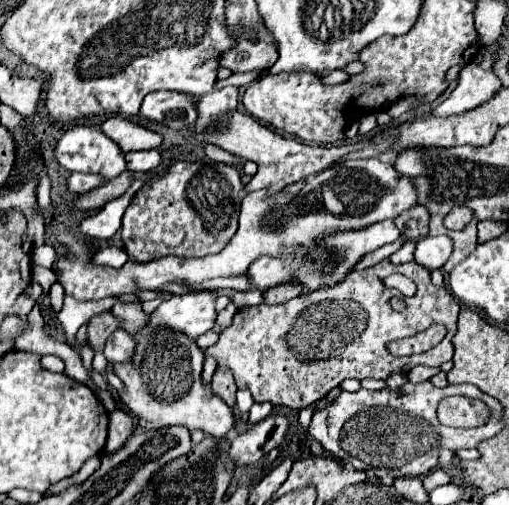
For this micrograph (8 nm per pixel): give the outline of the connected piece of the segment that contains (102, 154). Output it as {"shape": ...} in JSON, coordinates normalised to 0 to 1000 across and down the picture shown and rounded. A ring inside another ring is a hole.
{"shape":[[[159,248],[159,251],[143,251],[132,263],[124,263],[124,271],[116,275],[116,283],[108,291],[108,311],[132,339],[191,343],[206,358],[226,354],[230,347],[238,347],[250,335],[246,315],[242,315],[242,299],[214,271],[206,271],[194,251]]]}

